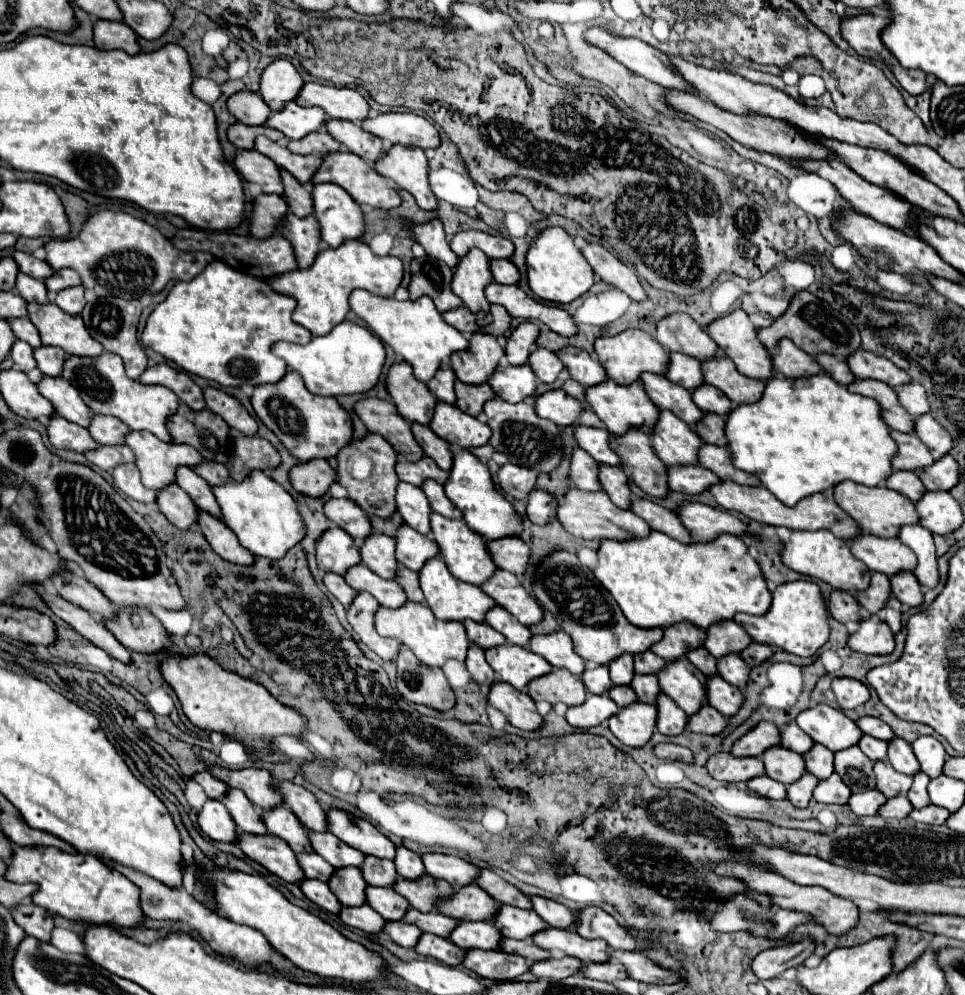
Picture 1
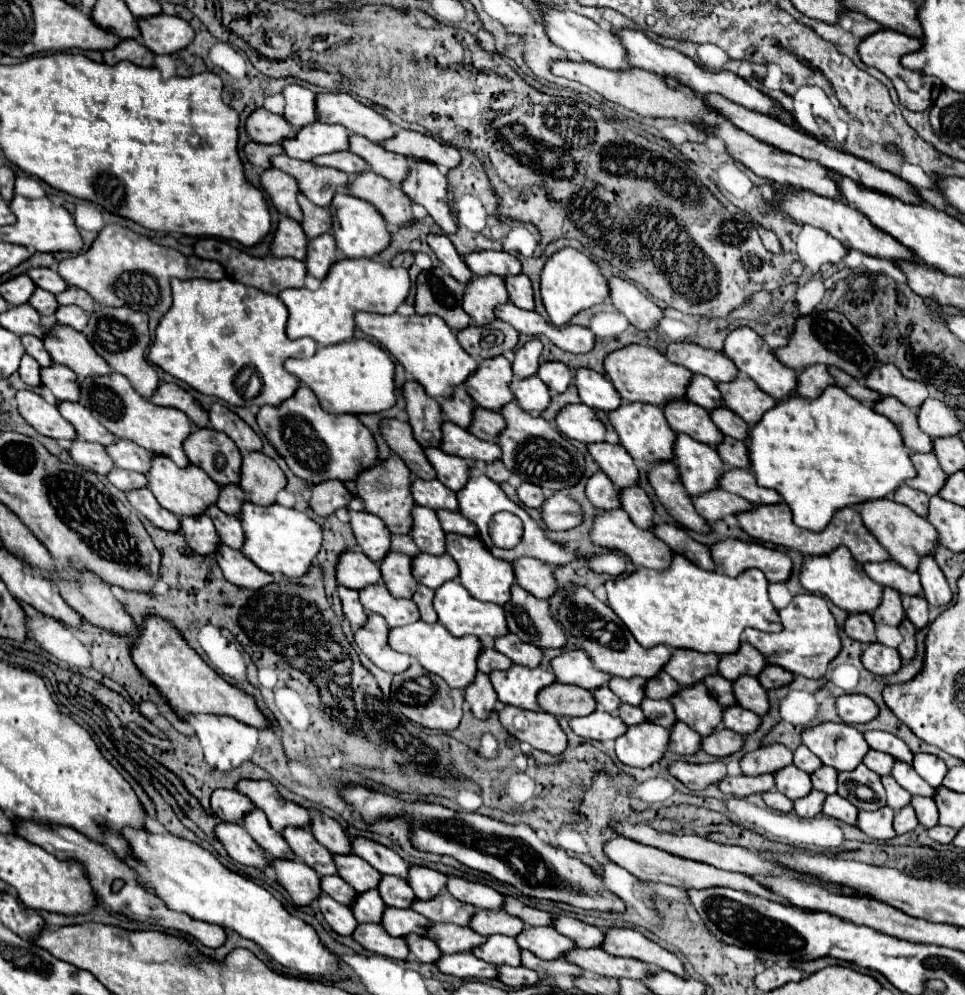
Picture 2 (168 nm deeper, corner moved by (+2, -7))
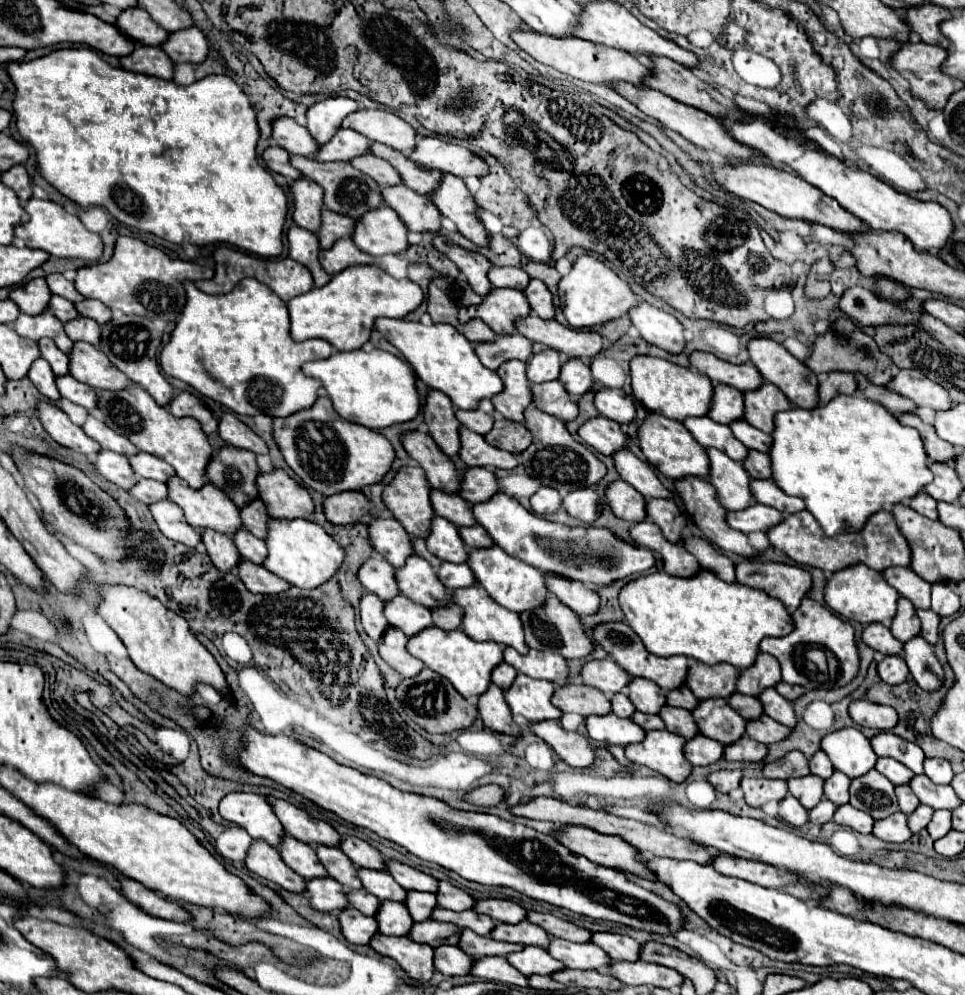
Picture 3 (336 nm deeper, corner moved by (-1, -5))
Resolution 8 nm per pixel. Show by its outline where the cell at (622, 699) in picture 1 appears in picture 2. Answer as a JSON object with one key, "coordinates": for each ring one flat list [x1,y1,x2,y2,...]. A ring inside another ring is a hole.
{"coordinates":[[622,704,622,706,618,708,618,716,620,716,628,726,634,726,634,724,642,724,642,722,646,722,644,712,642,712,638,706,630,706,630,704]]}

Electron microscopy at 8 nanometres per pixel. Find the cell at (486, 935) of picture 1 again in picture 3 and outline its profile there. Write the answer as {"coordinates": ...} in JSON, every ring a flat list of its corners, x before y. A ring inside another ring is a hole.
{"coordinates":[[525,946,519,952,511,952,505,956,509,964,513,964,521,974,529,976,529,974,553,974,553,970,561,970,565,966,561,966,561,962,557,962,555,958,551,958,543,948,539,946]]}

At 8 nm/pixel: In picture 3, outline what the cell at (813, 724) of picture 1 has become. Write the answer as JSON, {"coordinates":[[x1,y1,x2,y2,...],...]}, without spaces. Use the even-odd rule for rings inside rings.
{"coordinates":[[841,728,821,738,821,750,829,756,835,770,857,778,875,766,877,754,871,742,857,728]]}

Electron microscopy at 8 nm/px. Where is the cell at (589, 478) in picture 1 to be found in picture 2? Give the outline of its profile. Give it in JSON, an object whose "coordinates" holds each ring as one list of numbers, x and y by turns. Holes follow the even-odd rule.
{"coordinates":[[598,472,588,480,586,486,586,496,590,498,590,502,600,508,600,510,608,510,608,508,620,508,620,500,618,500,618,488,614,488,612,480,604,474]]}

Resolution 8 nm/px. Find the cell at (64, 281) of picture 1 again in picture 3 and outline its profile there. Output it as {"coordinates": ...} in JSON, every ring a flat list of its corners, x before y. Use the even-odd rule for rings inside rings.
{"coordinates":[[85,298,85,300,77,302,75,308,77,308,77,312,79,312,81,316,93,318,93,320,97,320,97,322,109,322,109,316,111,316,111,310,109,310,103,302,93,300,93,298]]}

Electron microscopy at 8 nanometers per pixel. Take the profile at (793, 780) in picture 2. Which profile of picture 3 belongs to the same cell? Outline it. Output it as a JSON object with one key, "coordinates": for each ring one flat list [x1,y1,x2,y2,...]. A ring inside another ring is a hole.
{"coordinates":[[811,774,801,778,789,778,787,786,789,786,789,794,795,796,807,810,817,806,817,802,823,798,823,778]]}

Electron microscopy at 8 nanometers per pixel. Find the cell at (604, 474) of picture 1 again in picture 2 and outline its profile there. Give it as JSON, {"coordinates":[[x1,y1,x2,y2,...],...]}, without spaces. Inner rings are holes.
{"coordinates":[[640,486,620,490,620,500,622,500,622,508,630,514,632,522,638,528,650,530,654,526,654,520,652,520,654,518,654,504]]}

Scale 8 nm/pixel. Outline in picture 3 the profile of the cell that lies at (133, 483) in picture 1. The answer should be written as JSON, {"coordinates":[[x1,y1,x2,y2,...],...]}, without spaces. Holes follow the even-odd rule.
{"coordinates":[[159,500,159,502,153,502,149,504,149,510,159,526,159,530,171,538,171,540,177,540,177,542,183,542,191,548,195,548,197,544,201,544,201,534,189,526,185,522,185,516,181,514,181,508,175,506,171,500]]}

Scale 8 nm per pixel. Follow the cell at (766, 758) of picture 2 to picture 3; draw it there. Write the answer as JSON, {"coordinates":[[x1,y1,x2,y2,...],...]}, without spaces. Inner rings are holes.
{"coordinates":[[797,750,787,752,785,758,779,758,775,762,767,762,761,772,765,778,781,778,781,780,793,778,793,776,805,776,805,774,809,774,807,756]]}

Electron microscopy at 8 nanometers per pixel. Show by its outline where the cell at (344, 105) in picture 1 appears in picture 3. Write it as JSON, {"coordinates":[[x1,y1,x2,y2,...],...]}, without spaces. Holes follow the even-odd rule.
{"coordinates":[[357,110,347,114,343,128,353,128,373,142,387,144,399,152,409,152,415,146,415,130,395,112,389,110]]}

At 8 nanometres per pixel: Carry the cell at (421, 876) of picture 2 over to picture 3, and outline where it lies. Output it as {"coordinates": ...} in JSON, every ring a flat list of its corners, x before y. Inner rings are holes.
{"coordinates":[[439,880,437,882,437,904,441,908,447,908,447,910,455,910,455,912,461,912,461,910,469,910,473,908,473,896,469,896,465,890,461,888,455,888,451,886,449,882,443,882]]}

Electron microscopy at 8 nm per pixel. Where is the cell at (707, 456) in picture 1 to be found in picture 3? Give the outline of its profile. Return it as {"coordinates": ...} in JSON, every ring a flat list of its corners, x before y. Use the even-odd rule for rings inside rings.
{"coordinates":[[751,480,751,494,759,504,773,506,783,514,801,512,805,508,801,498,787,496,779,486,773,486,773,480]]}

